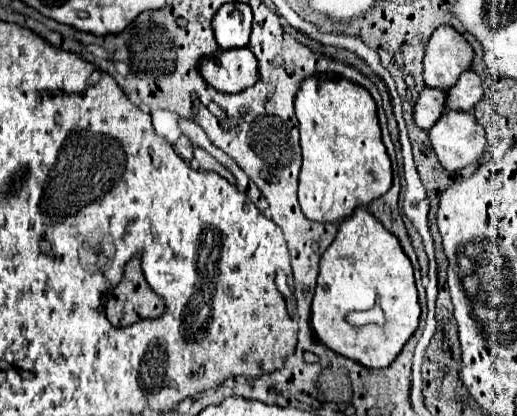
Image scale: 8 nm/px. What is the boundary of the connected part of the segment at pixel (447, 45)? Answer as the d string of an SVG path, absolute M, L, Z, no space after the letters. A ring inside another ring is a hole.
M452 26L436 28L422 60L424 84L428 88L448 90L456 84L458 76L470 68L472 56L470 44Z

